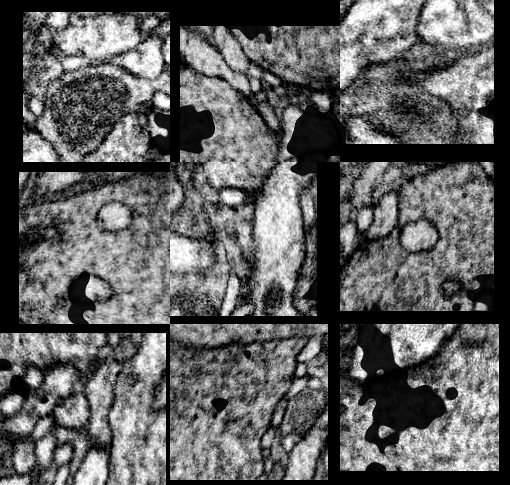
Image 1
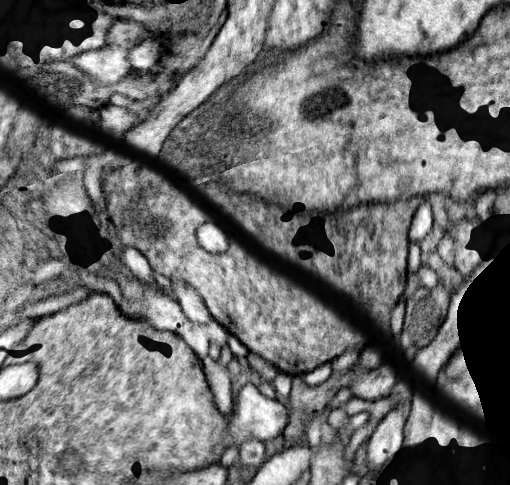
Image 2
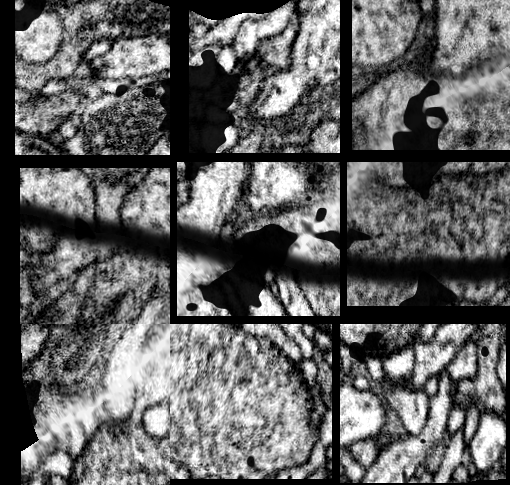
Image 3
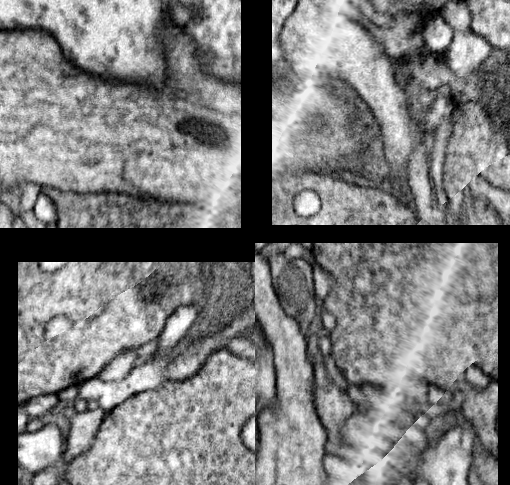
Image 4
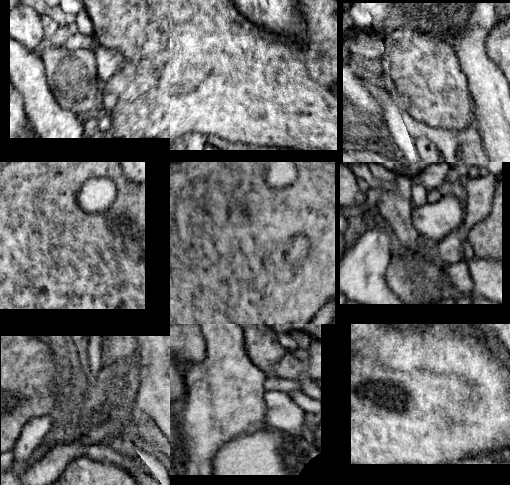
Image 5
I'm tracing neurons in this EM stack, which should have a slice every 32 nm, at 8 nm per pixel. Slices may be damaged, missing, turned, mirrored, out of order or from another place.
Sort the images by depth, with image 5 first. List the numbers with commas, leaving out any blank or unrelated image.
5, 4, 2, 1, 3

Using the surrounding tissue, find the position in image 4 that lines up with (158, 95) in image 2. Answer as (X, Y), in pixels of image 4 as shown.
(409, 83)

